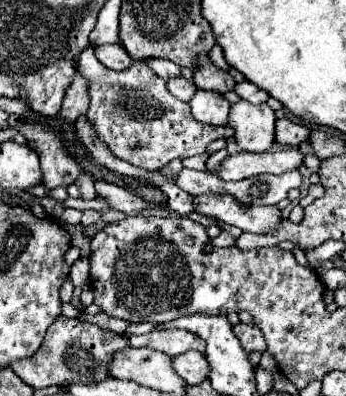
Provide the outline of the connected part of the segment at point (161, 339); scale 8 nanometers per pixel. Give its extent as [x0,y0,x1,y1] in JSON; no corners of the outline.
[129,330,205,358]

